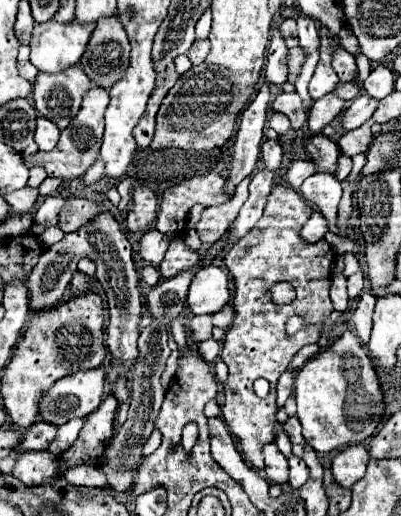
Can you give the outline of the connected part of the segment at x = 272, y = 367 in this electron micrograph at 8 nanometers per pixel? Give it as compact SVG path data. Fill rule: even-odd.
M267 208L267 210L271 210L271 212L263 212L259 224L255 224L249 234L245 234L239 242L235 242L233 248L223 258L227 270L233 276L233 282L235 282L235 292L233 292L233 300L231 300L233 308L235 308L235 320L233 320L233 326L227 328L223 348L221 348L221 360L229 368L229 376L227 376L227 384L225 384L223 418L225 418L225 424L231 428L231 432L237 436L247 464L251 468L255 468L259 474L263 474L263 452L261 452L261 448L275 440L277 430L283 430L283 426L279 426L279 422L275 418L275 414L279 410L275 404L275 384L277 384L279 376L285 372L293 354L297 354L297 350L301 350L305 344L317 342L317 318L319 318L319 314L323 314L325 310L333 312L333 304L329 300L329 286L331 286L329 276L331 276L333 260L335 260L333 248L327 242L307 244L299 238L299 234L297 234L299 228L311 216L309 208ZM281 280L289 282L295 288L295 300L291 304L283 304L283 306L273 304L273 300L271 300L271 286L275 282L281 282ZM295 314L305 320L305 326L297 334L287 336L285 324ZM257 378L265 378L271 384L267 398L255 396L253 382Z

